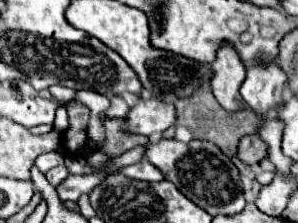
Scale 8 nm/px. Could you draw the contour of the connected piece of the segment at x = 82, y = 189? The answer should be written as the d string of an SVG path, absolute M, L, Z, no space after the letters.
M100 173L100 175L68 175L68 179L64 179L56 191L58 191L58 197L62 201L76 201L82 193L90 193L102 179L106 177L106 173Z

